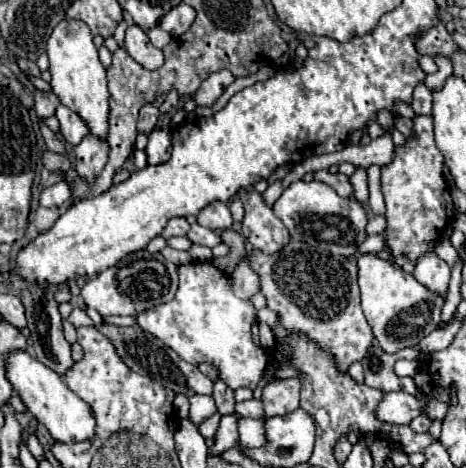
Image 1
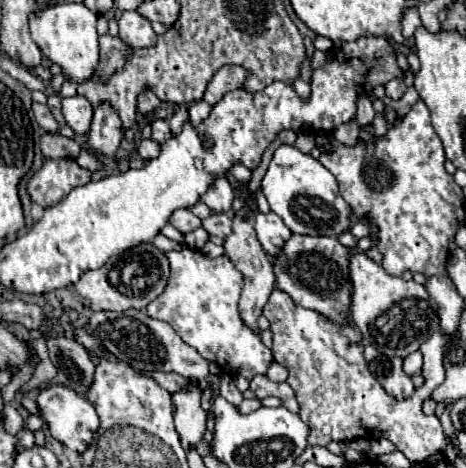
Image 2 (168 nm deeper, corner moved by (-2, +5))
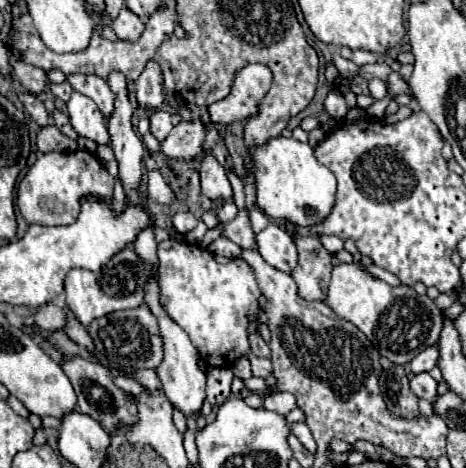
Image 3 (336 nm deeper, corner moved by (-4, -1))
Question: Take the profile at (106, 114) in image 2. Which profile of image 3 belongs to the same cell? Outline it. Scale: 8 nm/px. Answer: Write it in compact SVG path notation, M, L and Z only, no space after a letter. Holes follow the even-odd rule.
M70 75L68 81L74 87L74 91L88 95L100 107L104 117L108 117L112 113L114 99L112 99L112 91L104 79L100 79L98 75Z

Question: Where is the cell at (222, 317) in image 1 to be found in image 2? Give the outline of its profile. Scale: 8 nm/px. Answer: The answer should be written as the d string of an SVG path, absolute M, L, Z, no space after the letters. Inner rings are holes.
M190 247L170 251L166 257L170 261L170 281L164 293L146 307L146 315L170 323L186 345L194 347L204 359L216 363L222 371L242 375L248 381L256 375L264 375L274 361L272 351L238 313L242 275L234 269L230 259L226 255L212 259Z

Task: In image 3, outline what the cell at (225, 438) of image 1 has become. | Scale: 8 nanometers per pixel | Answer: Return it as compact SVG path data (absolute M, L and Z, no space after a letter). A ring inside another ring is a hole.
M274 393L264 399L264 409L278 415L288 415L296 407L296 397L292 393Z

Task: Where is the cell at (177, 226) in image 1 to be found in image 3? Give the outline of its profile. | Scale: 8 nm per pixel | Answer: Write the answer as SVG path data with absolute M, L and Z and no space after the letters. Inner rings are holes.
M176 213L172 217L172 225L174 225L174 229L178 233L184 235L184 233L188 233L188 231L192 231L196 227L196 217L192 213Z

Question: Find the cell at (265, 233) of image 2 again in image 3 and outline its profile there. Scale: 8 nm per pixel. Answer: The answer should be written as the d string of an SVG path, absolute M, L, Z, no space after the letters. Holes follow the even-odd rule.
M270 223L264 231L260 231L256 235L256 241L258 241L258 253L274 269L290 273L296 267L298 259L296 245L292 237L278 223Z

